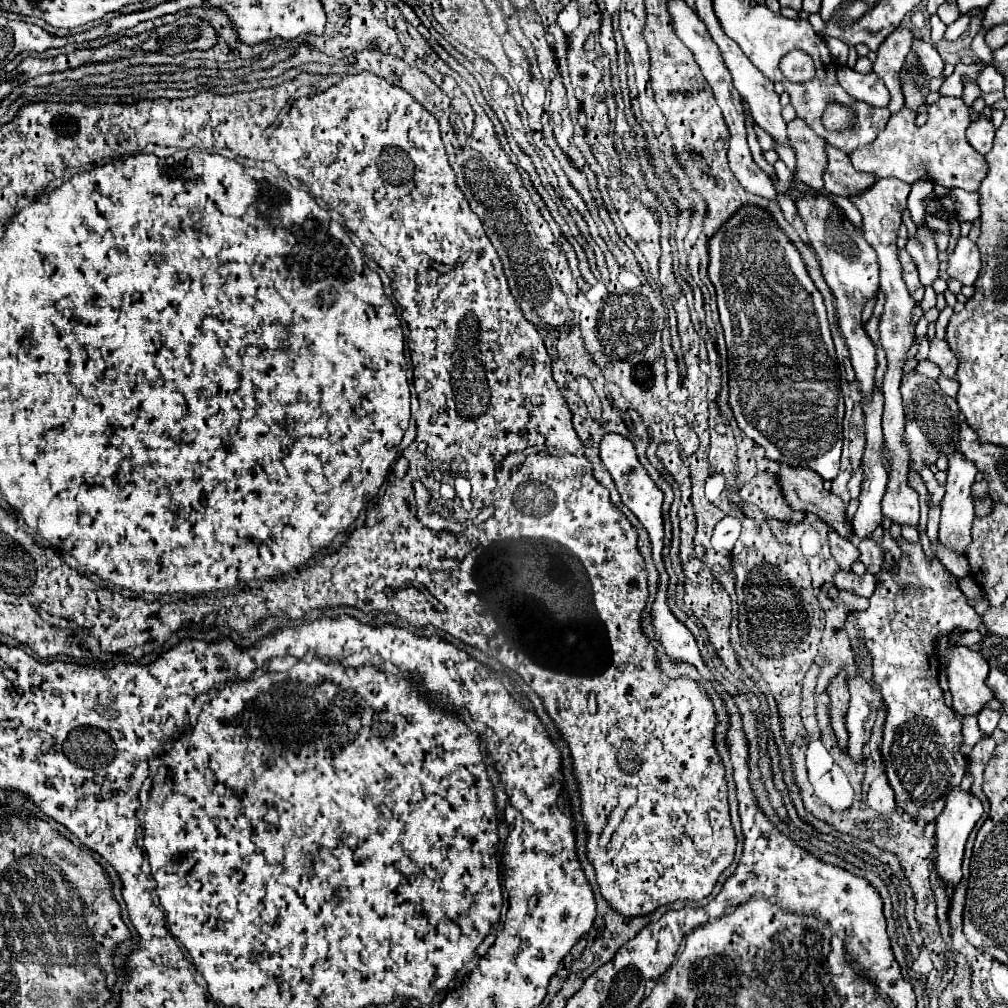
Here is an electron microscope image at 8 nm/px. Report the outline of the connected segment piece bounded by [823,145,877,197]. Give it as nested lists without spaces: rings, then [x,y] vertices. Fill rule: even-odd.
[[[827,145],[827,155],[829,155],[829,167],[823,173],[825,179],[825,189],[833,195],[841,197],[853,197],[857,193],[863,193],[863,189],[873,187],[877,181],[869,173],[859,173],[853,169],[847,153],[841,153],[839,149],[833,149]]]

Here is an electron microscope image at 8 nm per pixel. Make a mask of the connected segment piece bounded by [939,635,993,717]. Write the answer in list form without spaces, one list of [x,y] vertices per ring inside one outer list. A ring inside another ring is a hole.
[[[947,635],[939,639],[939,651],[945,653],[945,661],[949,665],[949,689],[953,695],[953,709],[959,715],[977,715],[989,699],[993,699],[993,691],[985,685],[989,665],[981,653],[971,651],[967,647],[947,649]]]

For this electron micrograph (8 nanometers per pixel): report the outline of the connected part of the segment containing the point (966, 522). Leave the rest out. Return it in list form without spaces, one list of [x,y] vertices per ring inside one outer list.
[[[957,449],[957,453],[953,453],[953,457],[947,459],[947,483],[945,483],[945,497],[941,501],[941,527],[939,527],[939,539],[945,547],[963,553],[965,547],[971,541],[971,525],[973,525],[973,517],[975,517],[975,507],[971,501],[971,485],[975,483],[975,475],[977,475],[977,467],[973,465],[973,461],[965,459],[965,455]]]

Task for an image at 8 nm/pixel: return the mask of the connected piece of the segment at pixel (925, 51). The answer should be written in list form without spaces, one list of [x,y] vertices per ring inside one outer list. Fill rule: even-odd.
[[[915,39],[913,41],[913,51],[919,55],[919,61],[923,63],[929,77],[943,77],[945,63],[943,63],[941,55],[937,53],[937,49],[931,43],[927,43],[923,39]]]

